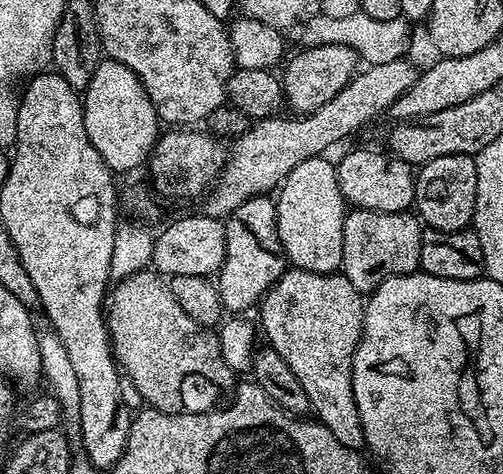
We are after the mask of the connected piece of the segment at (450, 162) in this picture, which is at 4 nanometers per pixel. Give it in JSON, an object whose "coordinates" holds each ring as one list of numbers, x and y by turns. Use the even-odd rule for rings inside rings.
{"coordinates":[[446,154,442,158,434,158,419,165,415,178,414,212,431,231,462,232,471,225,478,198,478,170,475,156]]}

